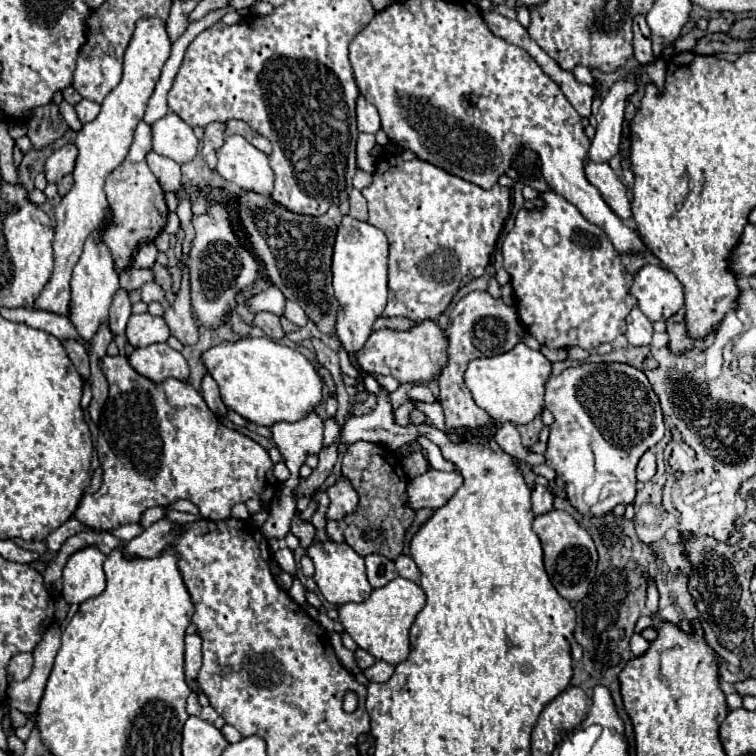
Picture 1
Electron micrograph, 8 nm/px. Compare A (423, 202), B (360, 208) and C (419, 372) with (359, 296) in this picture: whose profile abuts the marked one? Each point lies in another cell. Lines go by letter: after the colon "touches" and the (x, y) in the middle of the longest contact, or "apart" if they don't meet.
A: touches (387, 261)
B: touches (356, 218)
C: touches (365, 343)

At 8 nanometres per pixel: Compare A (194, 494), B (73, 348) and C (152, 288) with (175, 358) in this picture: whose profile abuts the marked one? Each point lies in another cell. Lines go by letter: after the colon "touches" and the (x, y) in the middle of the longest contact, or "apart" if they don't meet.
A: touches (148, 377)
B: apart
C: apart

